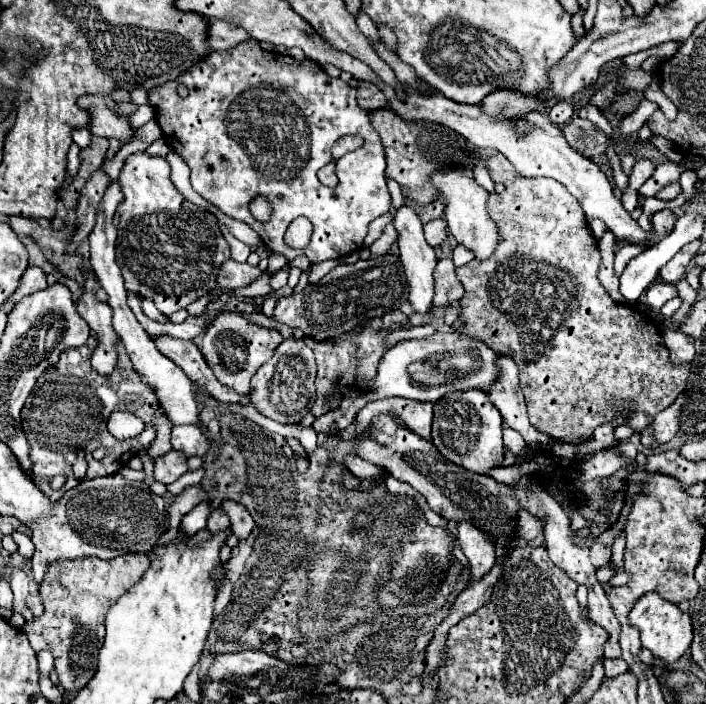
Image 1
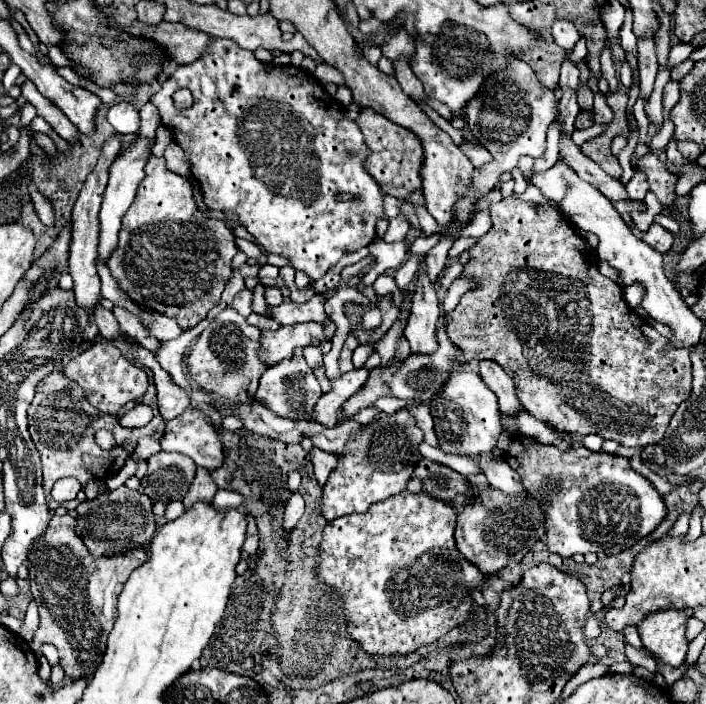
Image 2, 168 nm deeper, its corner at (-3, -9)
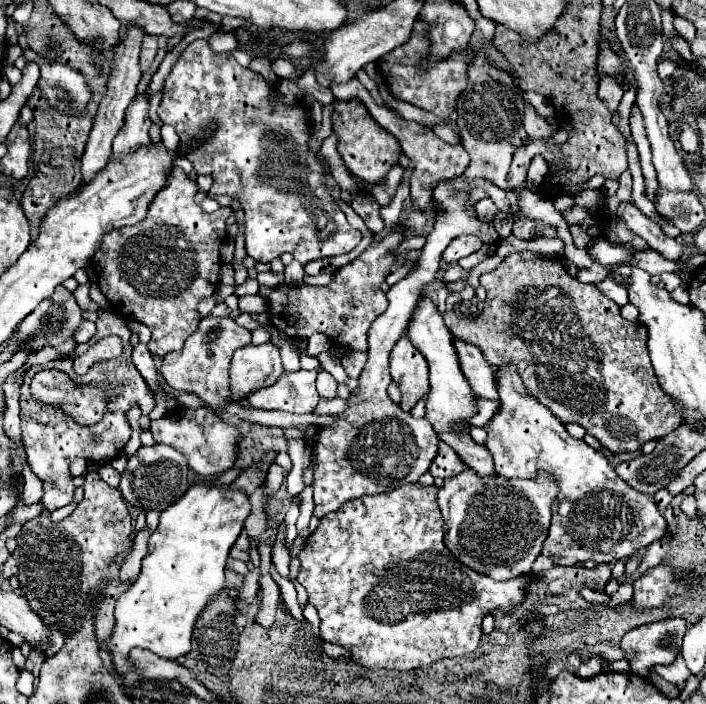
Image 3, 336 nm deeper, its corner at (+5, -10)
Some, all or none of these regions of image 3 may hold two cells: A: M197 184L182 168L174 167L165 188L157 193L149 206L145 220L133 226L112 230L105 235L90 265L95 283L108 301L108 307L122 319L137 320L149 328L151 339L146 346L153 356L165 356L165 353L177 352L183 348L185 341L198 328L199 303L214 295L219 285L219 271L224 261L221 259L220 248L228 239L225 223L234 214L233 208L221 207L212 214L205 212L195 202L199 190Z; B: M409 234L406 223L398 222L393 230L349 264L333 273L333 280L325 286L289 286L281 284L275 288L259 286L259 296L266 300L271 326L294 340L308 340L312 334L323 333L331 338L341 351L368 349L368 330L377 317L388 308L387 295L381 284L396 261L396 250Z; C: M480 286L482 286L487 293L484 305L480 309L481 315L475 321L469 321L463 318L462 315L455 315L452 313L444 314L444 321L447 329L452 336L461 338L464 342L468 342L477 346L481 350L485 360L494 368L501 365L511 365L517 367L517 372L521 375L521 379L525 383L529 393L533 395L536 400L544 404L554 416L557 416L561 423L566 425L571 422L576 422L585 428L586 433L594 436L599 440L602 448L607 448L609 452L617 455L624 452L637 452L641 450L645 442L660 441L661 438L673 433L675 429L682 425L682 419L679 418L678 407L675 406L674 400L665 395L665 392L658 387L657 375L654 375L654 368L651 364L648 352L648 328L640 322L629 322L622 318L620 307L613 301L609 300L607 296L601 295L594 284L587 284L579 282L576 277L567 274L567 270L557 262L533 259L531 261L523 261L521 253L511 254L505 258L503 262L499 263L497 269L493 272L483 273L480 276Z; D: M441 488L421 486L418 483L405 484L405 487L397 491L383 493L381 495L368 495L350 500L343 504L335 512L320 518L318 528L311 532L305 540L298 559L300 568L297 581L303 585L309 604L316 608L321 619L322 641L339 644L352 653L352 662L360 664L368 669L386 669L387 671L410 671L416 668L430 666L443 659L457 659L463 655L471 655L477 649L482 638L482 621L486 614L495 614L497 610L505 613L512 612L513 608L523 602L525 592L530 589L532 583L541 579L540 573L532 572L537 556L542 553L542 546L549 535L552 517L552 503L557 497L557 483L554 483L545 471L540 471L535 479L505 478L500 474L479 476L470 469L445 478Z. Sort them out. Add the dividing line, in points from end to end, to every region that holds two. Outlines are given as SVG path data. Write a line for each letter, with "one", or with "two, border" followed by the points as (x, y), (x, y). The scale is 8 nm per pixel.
A: one
B: one
C: one
D: two, border (438, 489), (443, 542), (455, 557), (472, 569), (498, 580), (531, 572)

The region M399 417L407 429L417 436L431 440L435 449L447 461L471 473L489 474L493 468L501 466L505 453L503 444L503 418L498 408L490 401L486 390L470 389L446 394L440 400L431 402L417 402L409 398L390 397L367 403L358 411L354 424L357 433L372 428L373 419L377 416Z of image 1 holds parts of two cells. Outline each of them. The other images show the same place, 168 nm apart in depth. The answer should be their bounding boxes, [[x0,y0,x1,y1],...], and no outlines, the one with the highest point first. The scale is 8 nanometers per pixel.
[[431,390,505,475],[354,397,433,440]]

